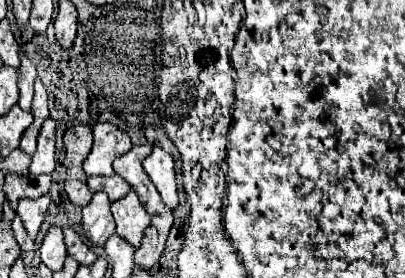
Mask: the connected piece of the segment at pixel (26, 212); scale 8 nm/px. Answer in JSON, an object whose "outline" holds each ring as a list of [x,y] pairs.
{"outline":[[[43,196],[39,200],[19,200],[19,208],[17,208],[17,216],[23,220],[23,226],[29,234],[29,238],[37,238],[37,232],[45,220],[47,214],[47,206],[49,206],[49,196]]]}

